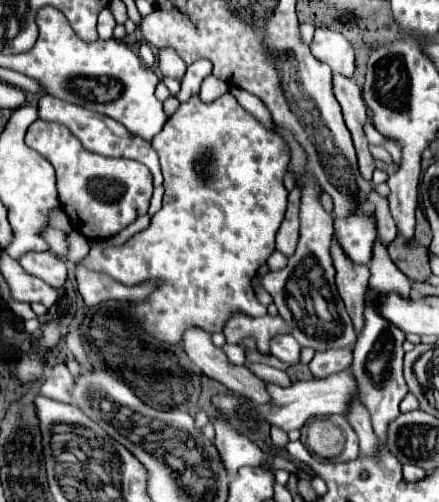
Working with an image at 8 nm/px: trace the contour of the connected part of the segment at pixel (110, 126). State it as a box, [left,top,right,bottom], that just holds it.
[38,93,163,216]

